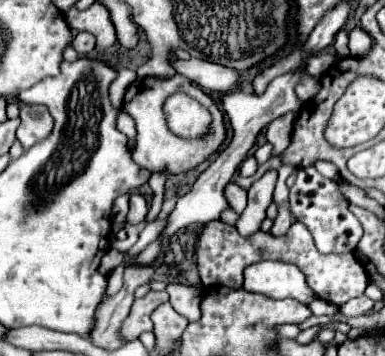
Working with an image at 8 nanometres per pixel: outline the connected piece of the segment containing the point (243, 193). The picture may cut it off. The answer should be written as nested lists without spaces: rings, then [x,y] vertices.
[[[228,183],[226,187],[226,197],[228,197],[228,203],[230,207],[240,215],[244,209],[246,209],[246,203],[248,203],[248,191],[236,183]]]

